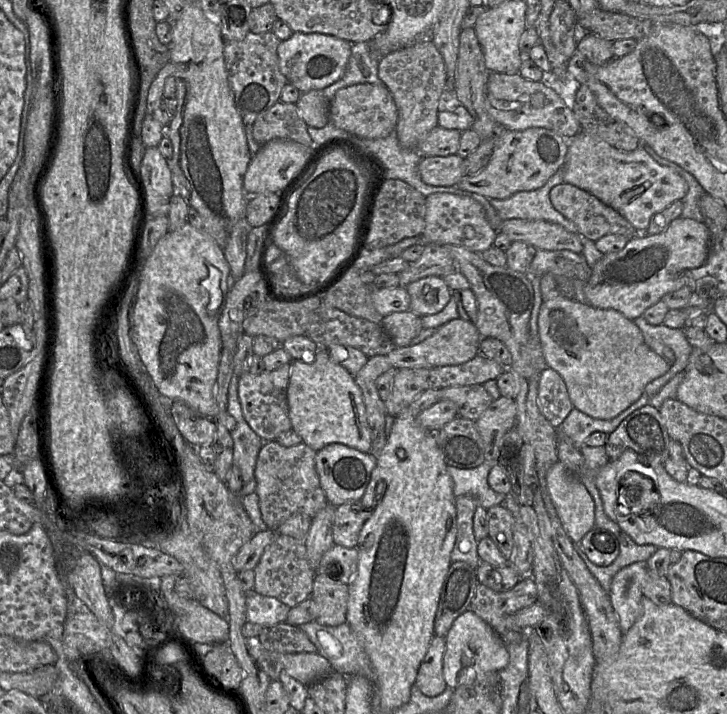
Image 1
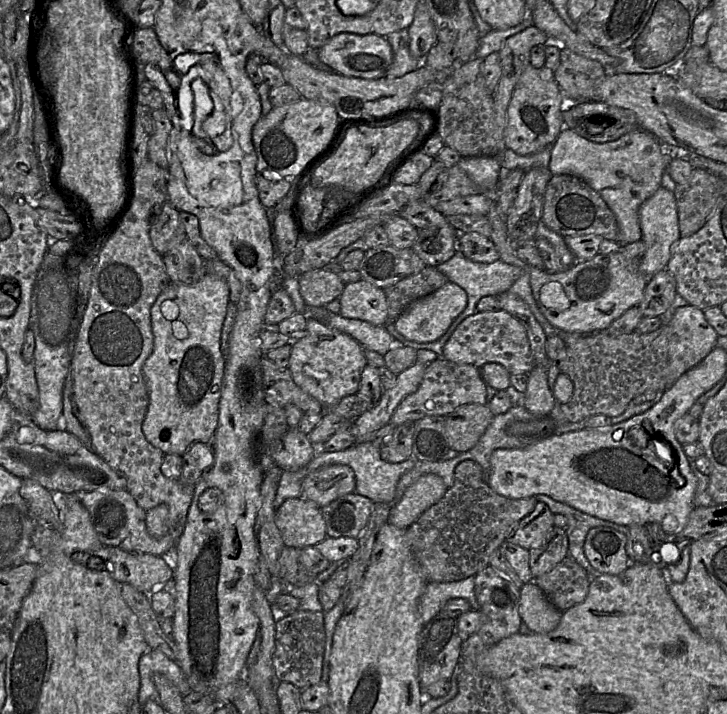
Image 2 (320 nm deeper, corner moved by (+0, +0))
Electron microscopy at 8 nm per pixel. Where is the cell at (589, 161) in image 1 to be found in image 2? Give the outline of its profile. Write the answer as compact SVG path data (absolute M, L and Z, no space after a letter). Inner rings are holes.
M563 128L551 145L548 169L552 175L568 174L585 181L606 202L618 225L618 242L626 245L641 240L639 208L660 187L666 169L666 147L652 134L633 130L615 141L595 143Z

